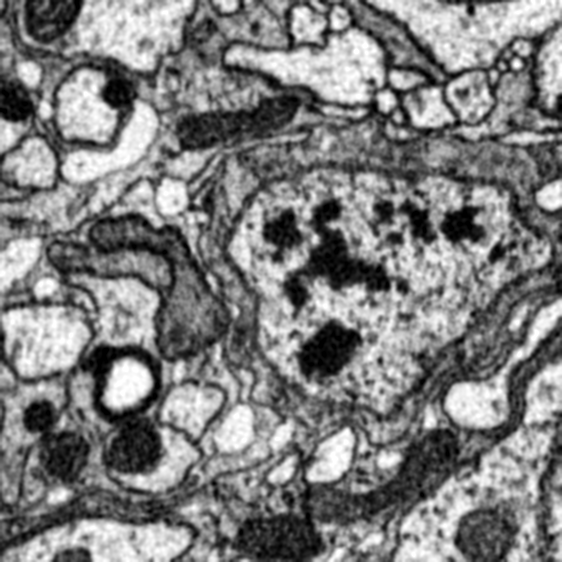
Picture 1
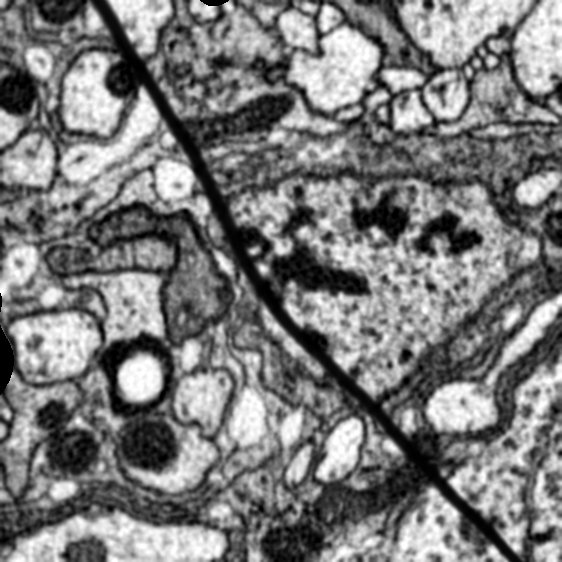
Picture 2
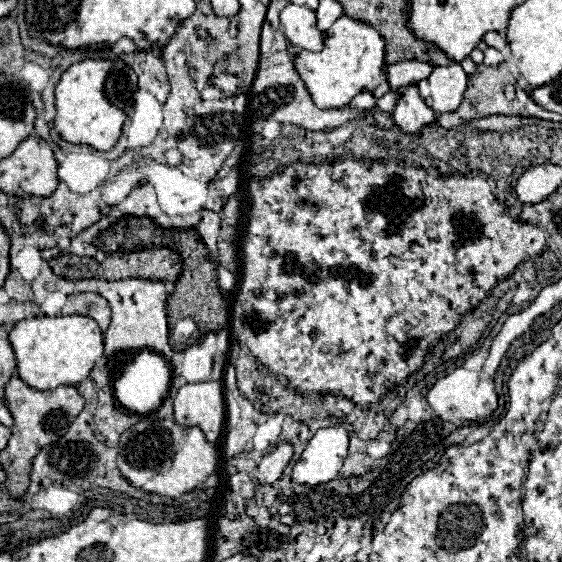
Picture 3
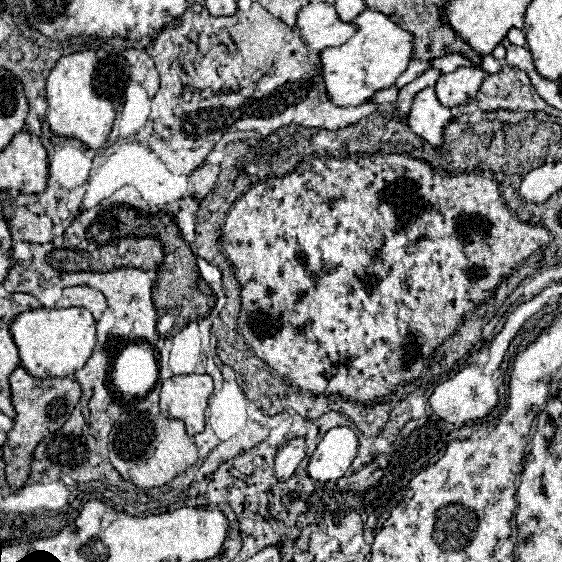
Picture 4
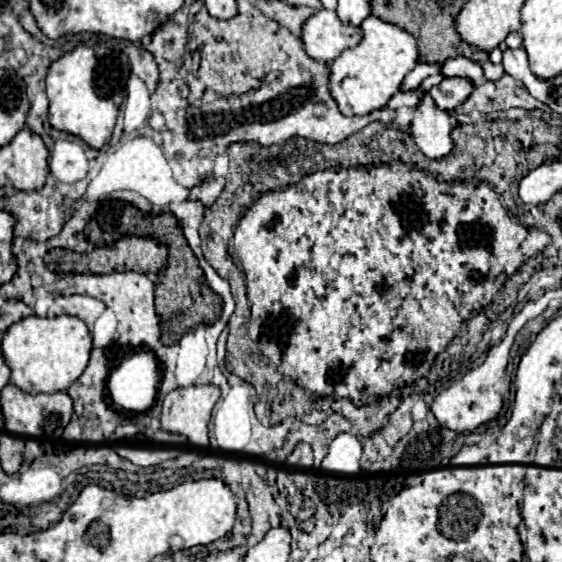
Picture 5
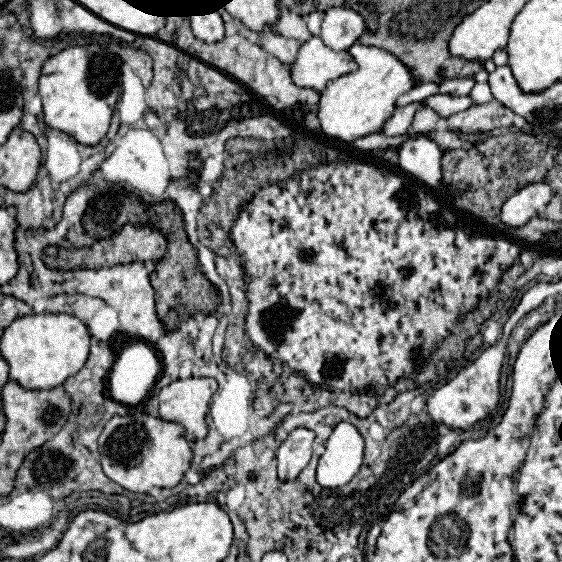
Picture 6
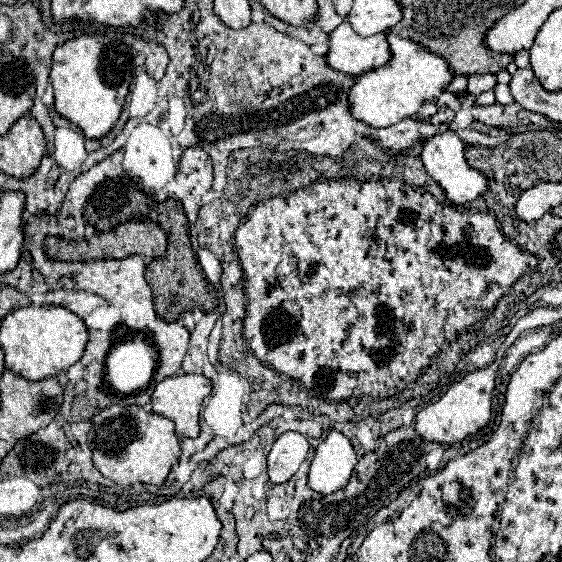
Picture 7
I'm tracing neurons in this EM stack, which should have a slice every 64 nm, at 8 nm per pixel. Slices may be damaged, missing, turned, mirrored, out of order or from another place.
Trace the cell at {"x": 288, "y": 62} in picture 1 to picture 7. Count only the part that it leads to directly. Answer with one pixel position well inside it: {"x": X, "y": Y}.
{"x": 380, "y": 98}

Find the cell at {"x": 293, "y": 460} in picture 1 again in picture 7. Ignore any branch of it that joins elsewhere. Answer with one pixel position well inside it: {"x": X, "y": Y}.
{"x": 288, "y": 455}

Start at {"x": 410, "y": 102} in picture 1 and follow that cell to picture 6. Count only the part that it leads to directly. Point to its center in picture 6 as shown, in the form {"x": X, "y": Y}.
{"x": 419, "y": 160}

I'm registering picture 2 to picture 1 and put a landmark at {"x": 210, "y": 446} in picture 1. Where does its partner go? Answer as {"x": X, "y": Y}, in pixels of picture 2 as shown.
{"x": 226, "y": 446}

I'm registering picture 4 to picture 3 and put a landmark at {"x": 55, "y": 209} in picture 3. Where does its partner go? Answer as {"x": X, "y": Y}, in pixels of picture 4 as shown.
{"x": 48, "y": 211}

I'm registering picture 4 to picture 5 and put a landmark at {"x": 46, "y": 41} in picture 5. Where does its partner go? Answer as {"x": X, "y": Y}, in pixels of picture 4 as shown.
{"x": 46, "y": 36}

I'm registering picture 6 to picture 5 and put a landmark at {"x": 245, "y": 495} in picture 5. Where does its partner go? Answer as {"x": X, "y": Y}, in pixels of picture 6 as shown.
{"x": 238, "y": 525}

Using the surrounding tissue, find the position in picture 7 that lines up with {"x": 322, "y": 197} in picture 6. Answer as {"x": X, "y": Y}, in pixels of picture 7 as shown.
{"x": 322, "y": 213}

